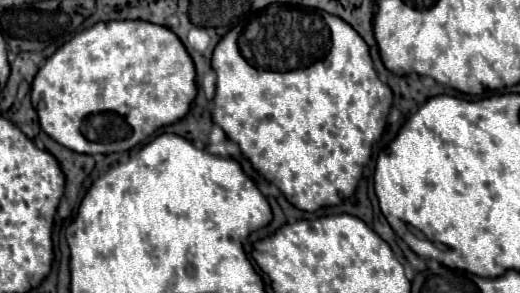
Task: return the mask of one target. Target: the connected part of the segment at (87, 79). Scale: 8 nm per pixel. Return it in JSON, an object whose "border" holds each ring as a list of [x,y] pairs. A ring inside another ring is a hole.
{"border":[[[109,21],[77,33],[45,61],[31,83],[31,105],[39,115],[39,127],[53,141],[77,153],[97,155],[129,151],[157,129],[179,121],[195,93],[195,65],[173,31],[147,21]]]}

